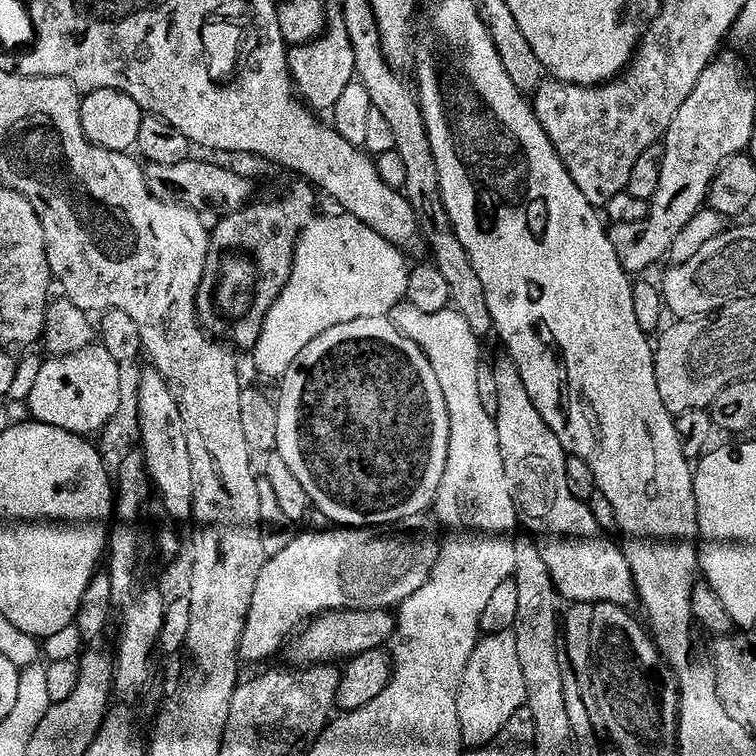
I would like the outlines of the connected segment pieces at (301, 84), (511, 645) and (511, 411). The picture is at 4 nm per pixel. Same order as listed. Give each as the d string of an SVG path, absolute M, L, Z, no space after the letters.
M329 3L327 9L328 24L324 27L323 36L313 46L293 51L290 56L292 82L296 91L301 101L317 113L327 113L333 108L338 98L342 98L342 94L345 93L346 86L350 86L356 80L354 50L350 46L350 33L346 31L346 18L339 3Z
M492 634L481 639L466 666L458 694L458 722L463 743L472 750L488 747L500 735L506 722L525 707L527 698L526 678L518 663L515 635Z
M501 375L499 377L498 412L494 417L496 421L496 433L500 443L502 462L506 470L506 477L512 487L513 502L516 503L519 516L519 527L528 532L529 537L534 538L536 550L540 554L540 560L546 562L550 578L554 582L557 592L565 601L570 600L573 605L598 604L627 605L628 596L636 596L636 585L632 582L632 571L628 565L623 551L616 548L607 540L605 529L601 528L591 507L587 503L574 498L570 494L570 482L568 481L568 462L564 447L554 438L554 434L538 414L532 399L524 389L524 383L519 375Z

